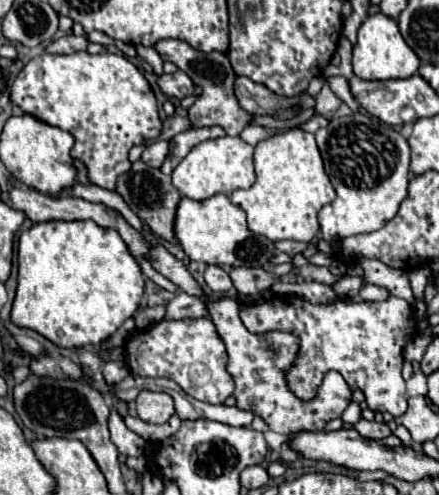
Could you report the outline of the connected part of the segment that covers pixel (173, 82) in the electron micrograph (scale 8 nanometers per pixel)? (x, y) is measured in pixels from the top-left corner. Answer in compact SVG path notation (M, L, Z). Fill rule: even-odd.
M177 70L175 74L163 74L159 78L159 86L167 98L183 100L185 96L191 96L195 92L193 80L183 70Z

